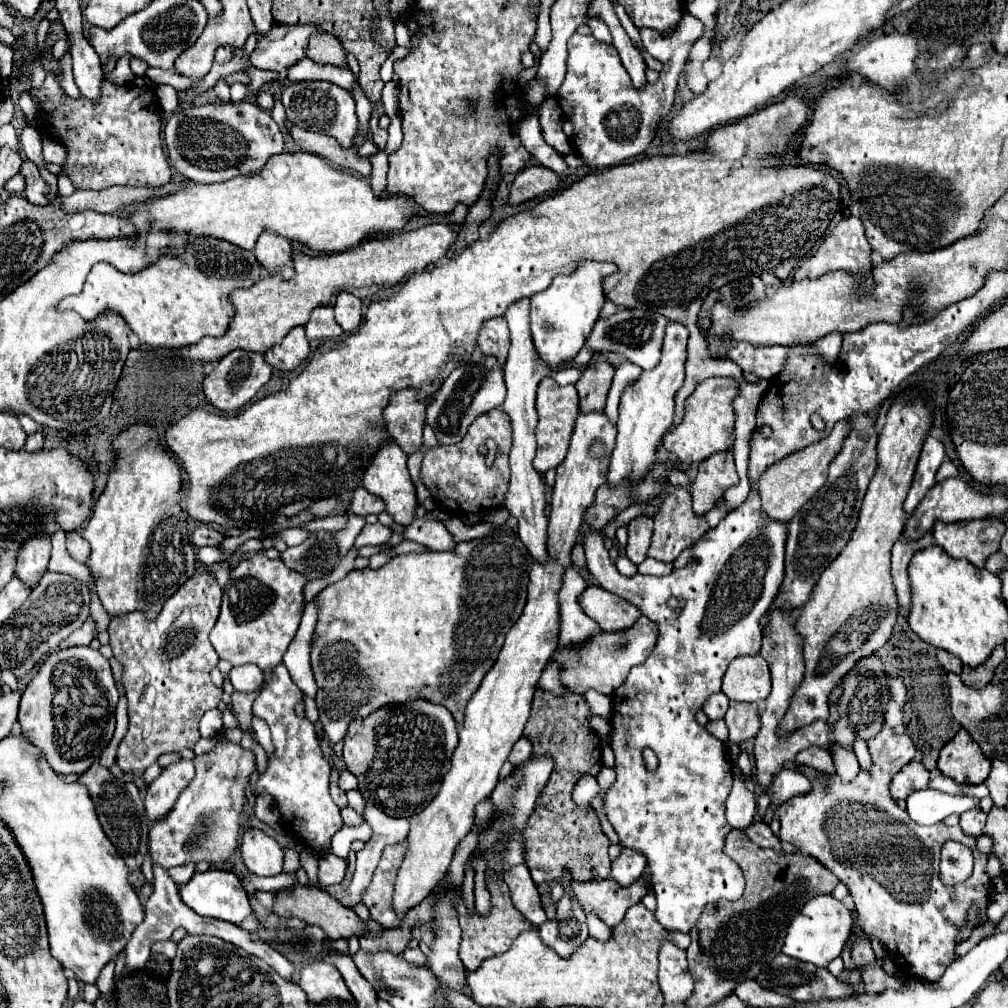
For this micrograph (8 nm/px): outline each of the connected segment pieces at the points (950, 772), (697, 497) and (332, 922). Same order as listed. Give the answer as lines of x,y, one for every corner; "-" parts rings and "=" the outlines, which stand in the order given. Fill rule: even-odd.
959,730
953,740
945,744
939,754
939,770
955,782
981,784
991,770
991,762
983,756
981,748
967,736
967,730
=
733,450
715,452
707,460
699,464
697,476
691,482
691,498
693,510
697,516
709,512
715,502
725,494
727,488
739,482
735,464
733,464
=
295,886
289,890
279,890
277,892
277,902
273,906
275,914
281,918
299,918
307,924
315,924
319,926
331,940
339,940
345,938
349,940
351,936
361,938
365,934
365,922
351,910
341,906
329,892
325,892
323,888
307,888
307,886

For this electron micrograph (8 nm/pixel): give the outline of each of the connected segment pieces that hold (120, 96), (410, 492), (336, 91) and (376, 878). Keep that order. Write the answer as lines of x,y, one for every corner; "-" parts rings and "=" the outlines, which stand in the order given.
103,80
101,98
91,102
85,96
71,98
63,96
63,100
53,106
45,102
41,106
41,114
37,120
37,128
41,136
51,136
55,142
63,144
67,150
67,158
61,164
61,174
67,176
75,188
89,188
89,190
103,190
115,184
121,186
163,186
171,182
171,166
163,150
161,128
163,128
163,112
159,110
155,90
143,88
137,84
113,84
=
383,440
381,448
373,454
371,462
365,468
365,476
361,482
371,494
381,496
385,500
387,512
395,518
397,524
409,526
413,522
413,514
417,508
417,496
415,496
415,486
411,482
409,470
407,470
407,454
401,450
401,446
395,440
=
297,82
283,90
281,94
287,118
311,132
323,132
327,136
335,136
339,144
351,146
351,140
357,132
357,116
355,116
355,100
353,94
331,82
=
407,840
387,846
383,850
381,862
373,874
371,884
363,890
363,902
367,904
371,918
377,920
383,928
399,928
405,916
399,916
393,908
393,890
397,880
397,870
403,862
407,850

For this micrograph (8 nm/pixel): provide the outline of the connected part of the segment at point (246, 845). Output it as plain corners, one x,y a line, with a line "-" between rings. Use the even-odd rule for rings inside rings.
259,828
245,830
241,838
241,856
247,870
257,876
277,876
283,872
283,848

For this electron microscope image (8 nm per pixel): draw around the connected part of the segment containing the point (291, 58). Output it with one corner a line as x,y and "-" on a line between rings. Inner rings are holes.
299,24
299,26
279,26
259,38
255,52
251,54
251,62
261,70
275,70
283,76
285,68
301,60
307,52
307,42
315,32
323,32
315,24

